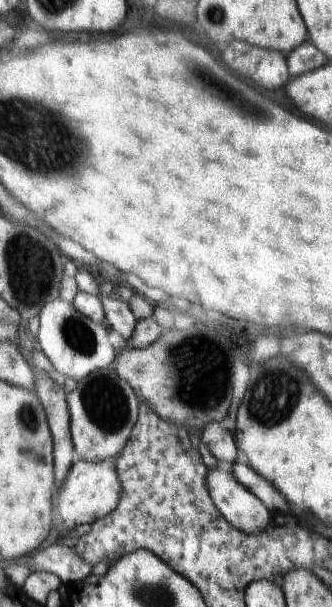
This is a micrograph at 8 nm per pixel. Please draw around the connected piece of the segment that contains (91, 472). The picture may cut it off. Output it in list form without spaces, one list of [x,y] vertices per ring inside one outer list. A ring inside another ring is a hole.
[[[114,459],[94,463],[78,460],[74,462],[67,477],[59,486],[57,496],[53,497],[53,512],[58,516],[58,532],[68,534],[78,525],[97,523],[99,519],[117,509],[122,498],[122,488]]]

